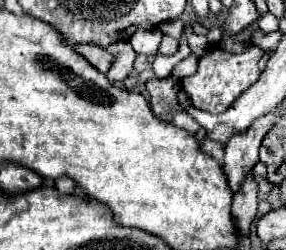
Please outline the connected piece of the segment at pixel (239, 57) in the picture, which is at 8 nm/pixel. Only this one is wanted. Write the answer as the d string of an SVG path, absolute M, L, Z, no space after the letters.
M208 47L208 51L198 59L198 71L180 81L182 89L188 93L196 109L224 113L250 85L254 85L254 81L258 81L258 61L262 55L264 51L260 47L246 47L242 53L228 53L222 47Z

